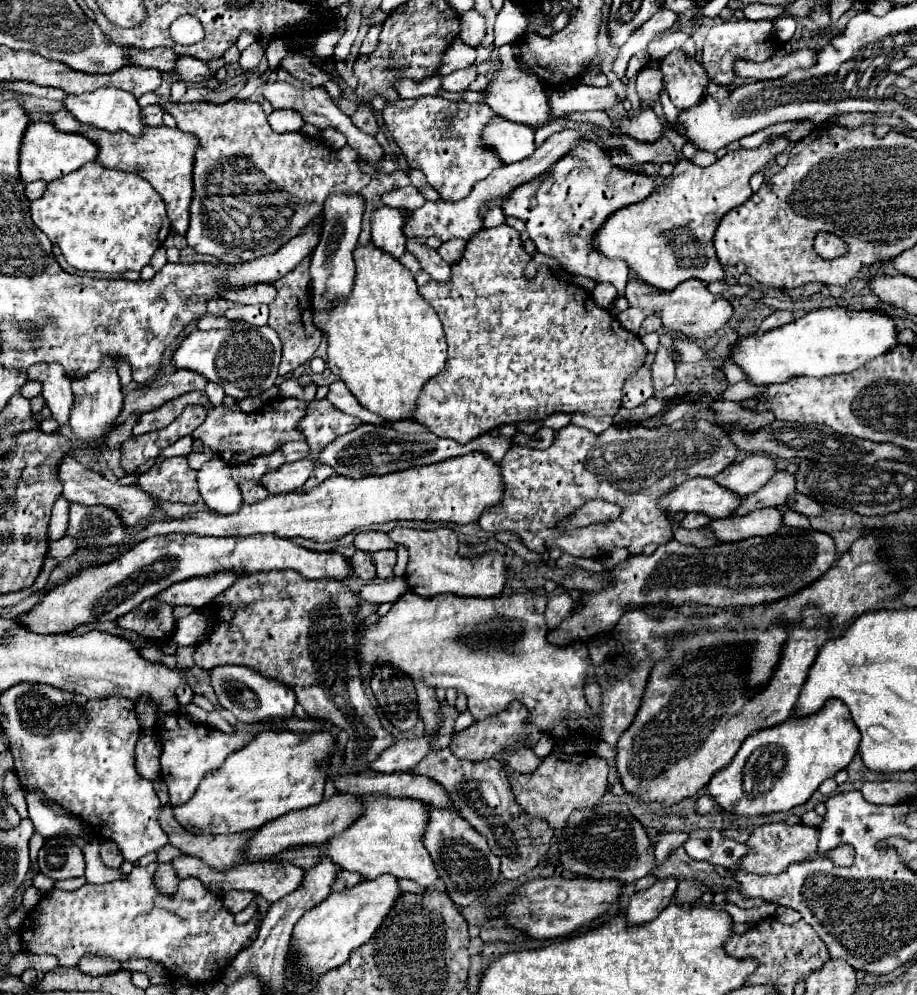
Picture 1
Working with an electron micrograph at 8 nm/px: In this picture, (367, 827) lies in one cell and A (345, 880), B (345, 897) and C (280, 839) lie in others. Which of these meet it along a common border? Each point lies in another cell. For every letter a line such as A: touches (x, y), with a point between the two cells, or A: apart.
A: touches (353, 871)
B: touches (383, 874)
C: touches (352, 824)

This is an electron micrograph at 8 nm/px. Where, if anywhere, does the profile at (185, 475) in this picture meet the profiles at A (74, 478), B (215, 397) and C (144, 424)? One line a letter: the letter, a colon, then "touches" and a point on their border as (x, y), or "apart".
A: touches (145, 492)
B: apart
C: apart

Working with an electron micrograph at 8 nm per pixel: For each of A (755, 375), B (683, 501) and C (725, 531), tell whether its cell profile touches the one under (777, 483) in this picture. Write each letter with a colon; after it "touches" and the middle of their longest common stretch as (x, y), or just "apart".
A: apart
B: touches (738, 506)
C: touches (755, 509)

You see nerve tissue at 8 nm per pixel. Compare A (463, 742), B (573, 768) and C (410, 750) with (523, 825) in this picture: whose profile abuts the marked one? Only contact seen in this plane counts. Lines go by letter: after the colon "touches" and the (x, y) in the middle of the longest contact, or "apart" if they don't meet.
A: touches (467, 759)
B: touches (533, 818)
C: touches (426, 757)

